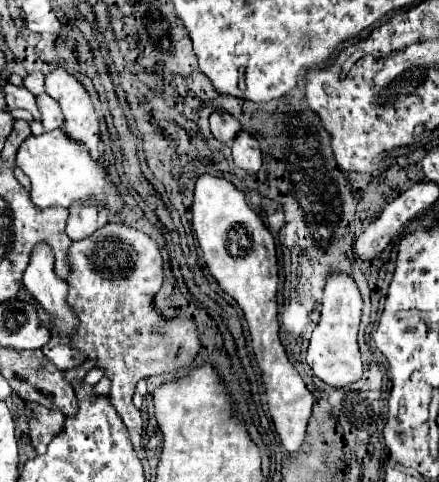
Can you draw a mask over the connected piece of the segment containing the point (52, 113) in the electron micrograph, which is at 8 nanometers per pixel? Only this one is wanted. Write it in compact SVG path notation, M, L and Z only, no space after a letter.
M47 93L37 97L37 105L41 111L41 123L45 127L45 131L53 131L53 129L61 129L65 119L61 113L59 103L55 103L55 99L51 99Z

